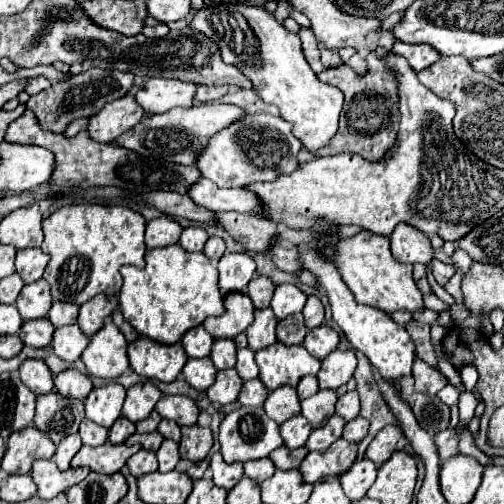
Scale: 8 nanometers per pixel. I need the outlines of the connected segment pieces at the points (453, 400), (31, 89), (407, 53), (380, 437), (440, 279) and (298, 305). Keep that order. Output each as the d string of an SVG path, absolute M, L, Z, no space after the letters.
M447 385L447 387L439 393L439 399L443 399L449 407L453 407L453 405L459 403L459 391L457 391L453 385Z
M33 77L33 79L29 79L29 81L31 81L31 85L25 89L29 95L37 95L37 93L49 89L49 81L47 81L45 77Z
M397 41L391 51L393 51L395 55L405 57L405 59L409 61L411 69L415 69L417 73L423 71L423 69L427 69L429 65L433 65L433 63L441 57L441 55L439 55L433 47L429 47L429 45L407 45L407 43L401 43L401 41Z
M387 425L387 427L383 427L383 429L375 435L375 439L369 443L365 457L371 459L375 465L383 465L383 463L391 457L391 453L395 451L395 445L397 445L397 441L401 439L401 435L403 435L403 433L401 433L401 429L399 429L397 425Z
M433 259L433 277L435 277L435 281L437 281L439 285L445 285L445 283L453 277L453 273L455 273L455 269L453 269L451 265Z
M277 285L271 301L271 309L277 319L285 319L301 311L305 301L307 301L307 295L297 285Z

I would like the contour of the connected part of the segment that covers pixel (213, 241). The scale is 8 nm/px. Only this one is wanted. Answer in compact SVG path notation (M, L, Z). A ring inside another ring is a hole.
M209 237L209 241L205 243L203 253L211 259L211 263L217 263L225 253L225 241L221 237Z

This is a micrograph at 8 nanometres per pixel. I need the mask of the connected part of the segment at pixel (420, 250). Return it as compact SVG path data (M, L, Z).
M403 223L391 233L391 253L401 263L429 263L433 259L433 247L425 233Z

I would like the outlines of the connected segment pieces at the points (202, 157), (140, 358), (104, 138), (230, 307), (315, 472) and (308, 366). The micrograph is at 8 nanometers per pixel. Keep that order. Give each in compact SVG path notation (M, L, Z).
M251 113L235 121L235 125L215 133L215 137L197 153L195 167L219 187L245 187L255 181L273 181L279 175L291 173L299 165L297 153L301 147L301 141L291 133L291 123L283 117Z
M139 337L137 341L129 343L127 353L131 369L137 375L165 383L175 381L189 359L181 343L161 345L149 337Z
M125 95L119 97L107 105L95 115L89 117L89 137L99 143L111 143L119 137L119 133L125 133L133 129L143 119L143 109L137 105L135 97Z
M229 293L225 297L225 315L221 317L207 317L203 327L215 337L237 337L253 323L253 303L247 293Z
M337 439L325 453L309 453L299 465L299 471L303 475L303 481L315 483L327 475L343 475L353 465L355 457L357 445L345 439Z
M279 341L257 351L255 361L259 365L259 379L269 391L281 385L297 387L301 377L317 375L321 369L321 361L315 359L303 345L287 347Z

